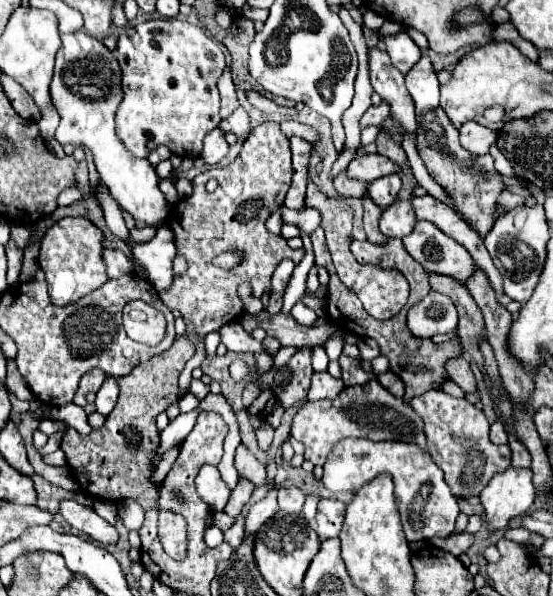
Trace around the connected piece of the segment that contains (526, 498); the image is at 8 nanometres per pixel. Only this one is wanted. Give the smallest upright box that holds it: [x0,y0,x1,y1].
[480,468,536,530]

